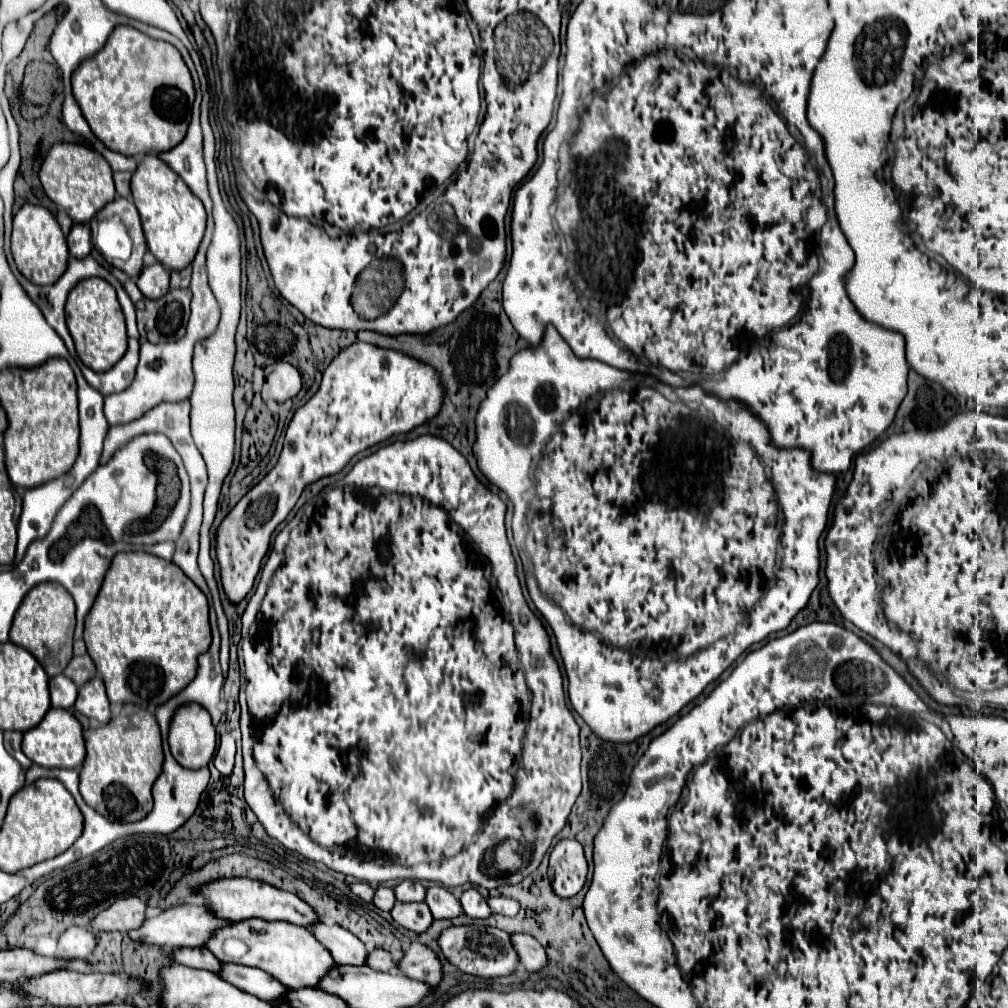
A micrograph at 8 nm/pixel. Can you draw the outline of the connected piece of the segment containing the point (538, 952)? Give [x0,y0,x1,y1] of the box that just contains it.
[510,934,546,972]

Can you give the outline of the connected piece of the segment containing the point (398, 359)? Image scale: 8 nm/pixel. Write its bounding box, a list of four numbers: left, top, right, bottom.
[216,342,442,606]

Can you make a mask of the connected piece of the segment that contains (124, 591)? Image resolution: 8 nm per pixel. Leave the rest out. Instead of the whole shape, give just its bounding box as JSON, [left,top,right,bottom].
[84,552,212,712]

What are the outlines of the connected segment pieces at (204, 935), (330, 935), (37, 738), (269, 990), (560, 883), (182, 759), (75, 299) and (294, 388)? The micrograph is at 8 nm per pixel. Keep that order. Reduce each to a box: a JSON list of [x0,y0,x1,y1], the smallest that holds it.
[[130,906,230,948],[310,922,366,966],[22,708,86,768],[218,962,288,1002],[548,840,588,898],[168,704,216,768],[66,278,128,372],[262,362,302,402]]

